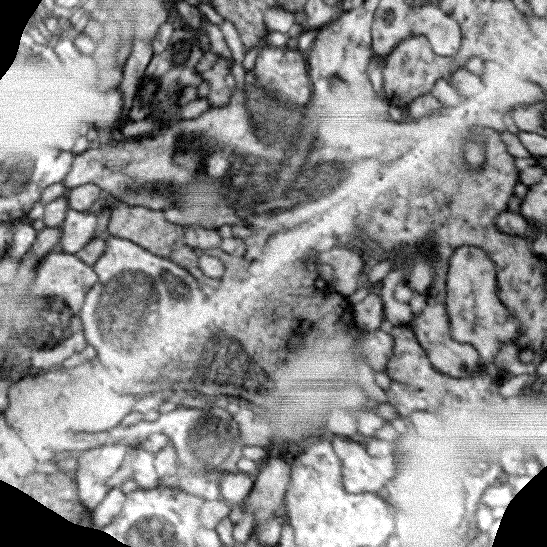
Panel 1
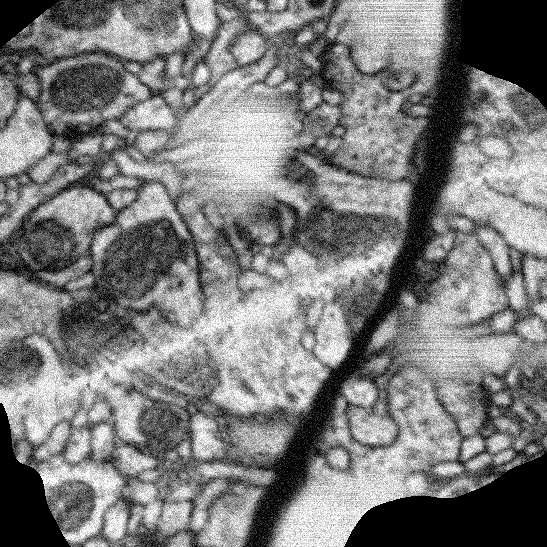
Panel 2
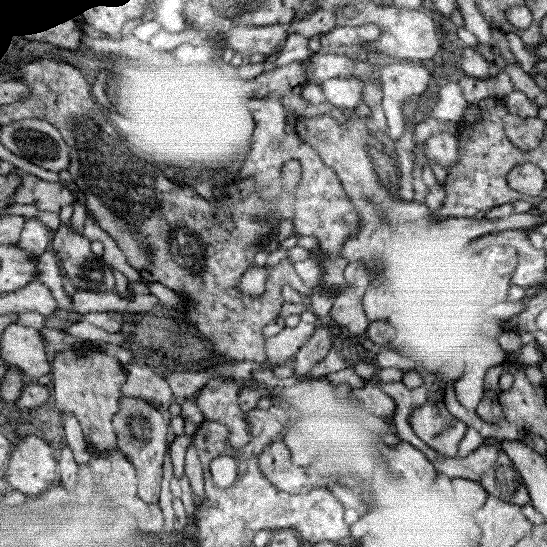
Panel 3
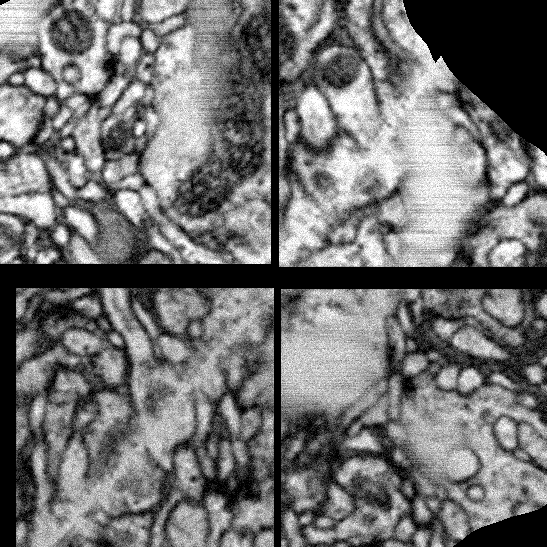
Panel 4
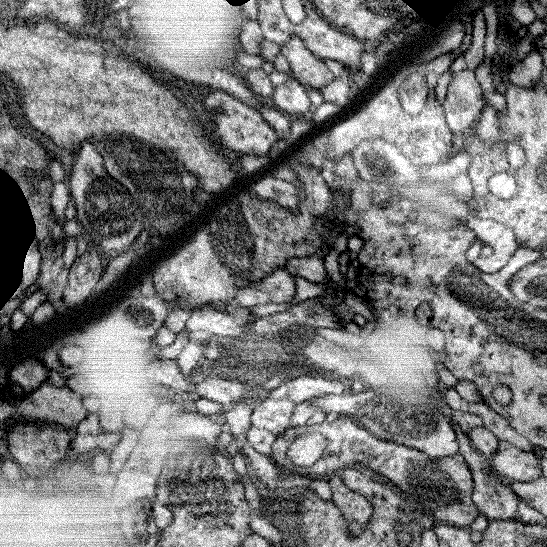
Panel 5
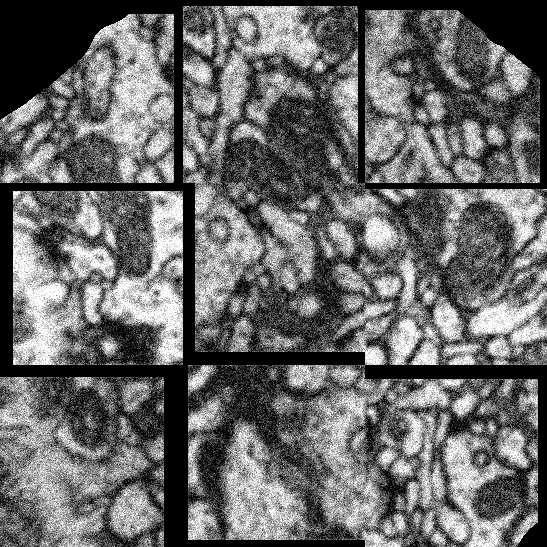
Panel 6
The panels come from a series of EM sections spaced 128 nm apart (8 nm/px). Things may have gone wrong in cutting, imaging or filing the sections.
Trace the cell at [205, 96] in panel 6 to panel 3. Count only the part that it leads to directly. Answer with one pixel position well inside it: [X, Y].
[372, 399]

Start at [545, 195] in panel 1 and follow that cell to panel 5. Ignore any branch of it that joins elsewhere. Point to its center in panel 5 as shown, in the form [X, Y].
[445, 487]

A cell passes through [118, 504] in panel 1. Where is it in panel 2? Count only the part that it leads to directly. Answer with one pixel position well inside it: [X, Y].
[57, 442]

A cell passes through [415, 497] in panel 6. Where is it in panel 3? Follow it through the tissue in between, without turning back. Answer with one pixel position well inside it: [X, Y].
[48, 267]

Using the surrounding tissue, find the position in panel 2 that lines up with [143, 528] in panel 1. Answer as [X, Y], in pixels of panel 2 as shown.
[61, 489]

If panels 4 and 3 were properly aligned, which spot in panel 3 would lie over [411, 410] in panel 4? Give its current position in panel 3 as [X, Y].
[457, 190]

